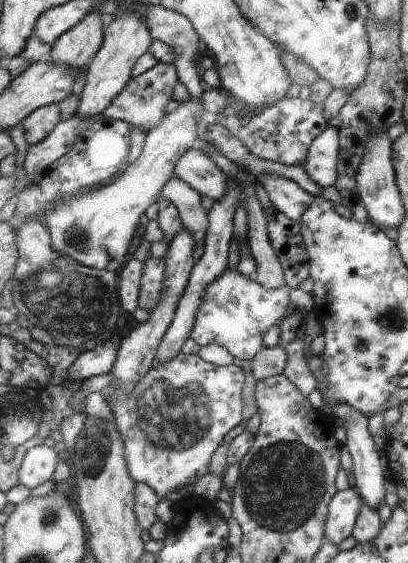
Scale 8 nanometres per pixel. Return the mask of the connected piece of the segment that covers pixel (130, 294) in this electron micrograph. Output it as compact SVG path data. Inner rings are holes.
M130 258L120 272L121 298L125 302L125 308L129 313L135 312L140 306L145 269L146 263Z

